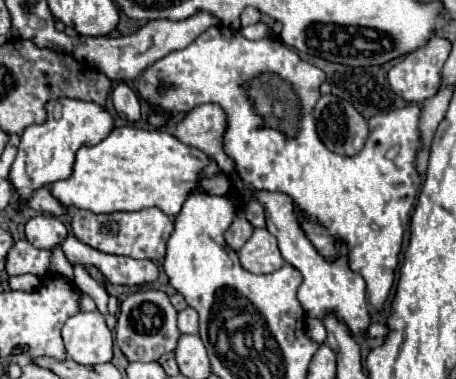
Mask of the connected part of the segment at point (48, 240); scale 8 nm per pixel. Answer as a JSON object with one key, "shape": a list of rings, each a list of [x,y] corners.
{"shape":[[[35,216],[25,224],[25,236],[35,248],[51,250],[67,238],[67,228],[53,216]]]}

